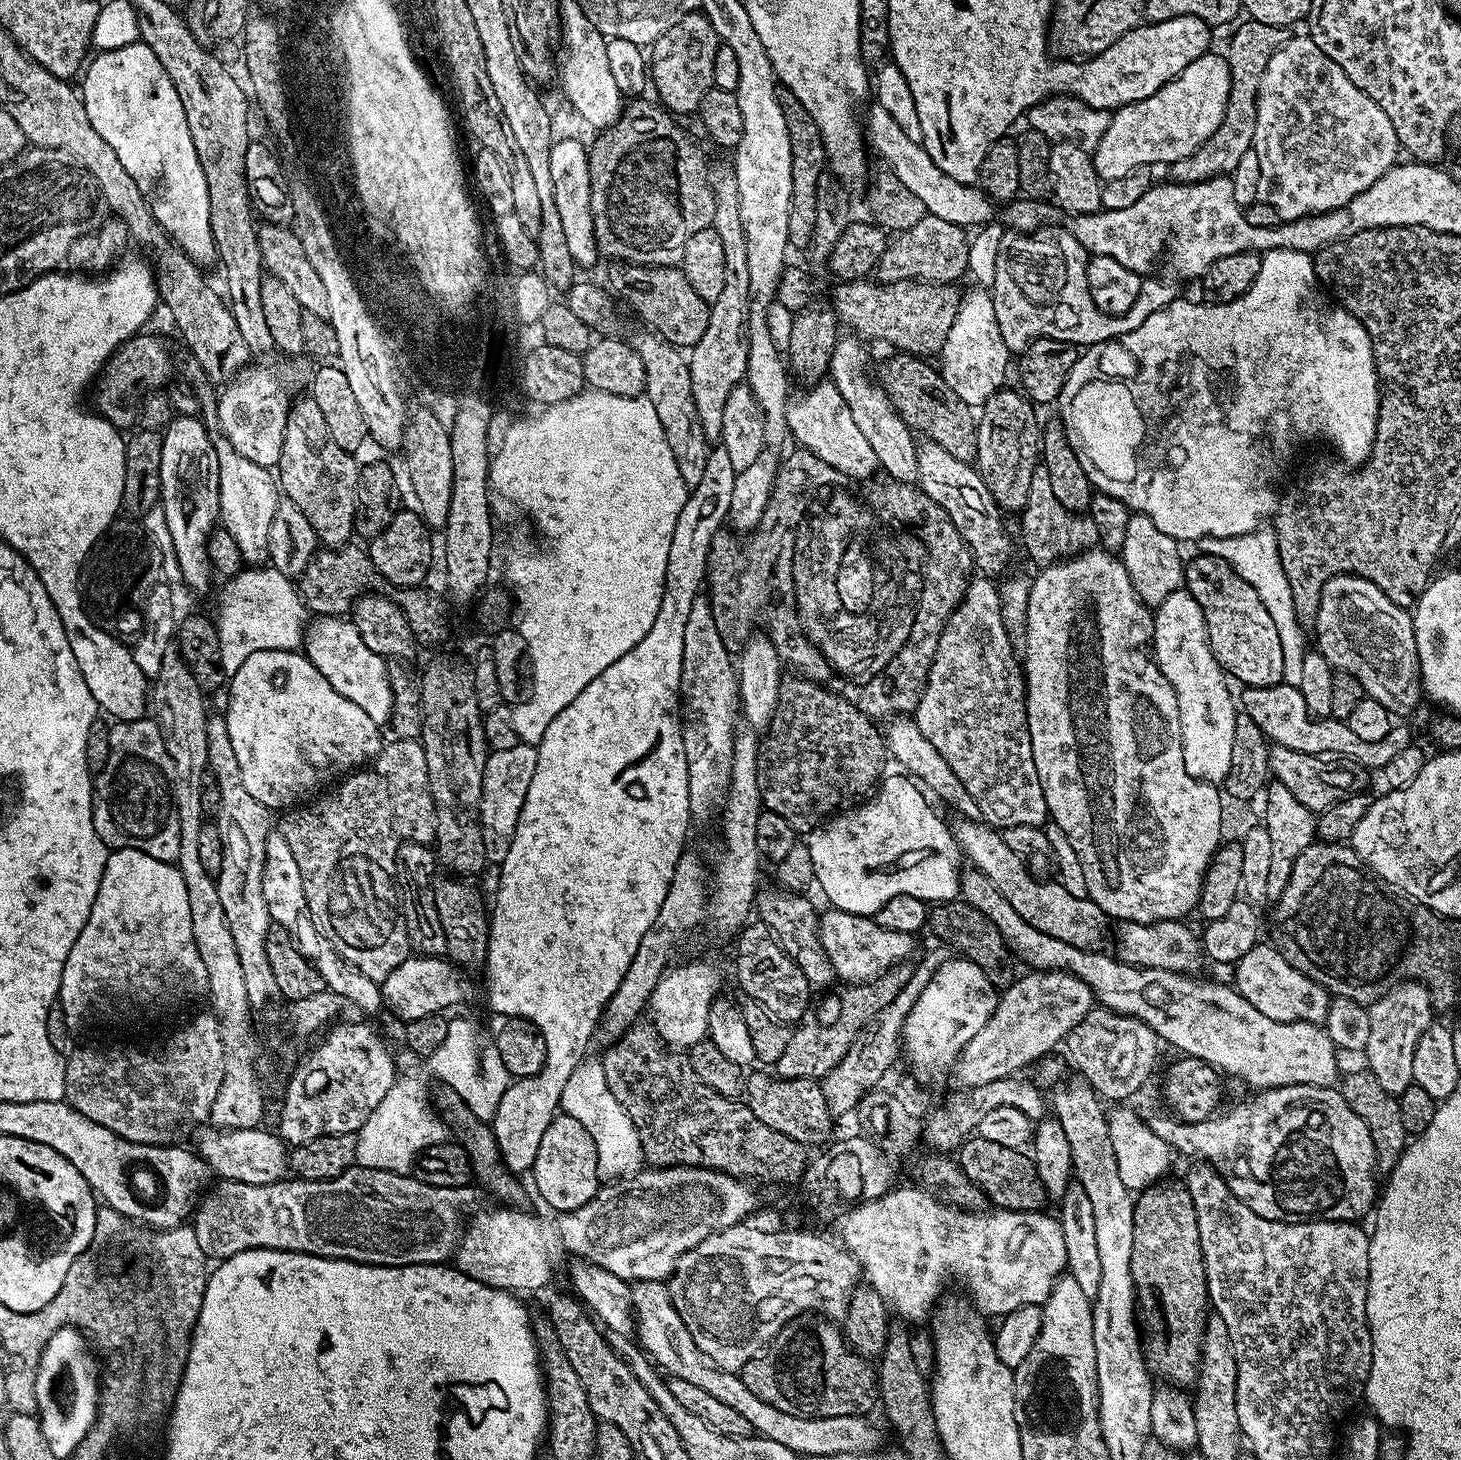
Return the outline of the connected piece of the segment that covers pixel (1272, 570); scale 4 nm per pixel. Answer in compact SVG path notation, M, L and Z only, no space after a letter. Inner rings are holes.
M1259 528L1248 535L1231 536L1230 538L1218 539L1213 536L1204 536L1196 542L1199 553L1207 556L1222 557L1235 572L1242 577L1262 599L1274 626L1278 629L1279 642L1282 643L1282 682L1299 687L1302 682L1302 658L1306 651L1304 645L1303 627L1298 624L1296 613L1293 610L1293 592L1286 582L1286 576L1282 571L1280 555L1277 552L1276 534L1273 529Z

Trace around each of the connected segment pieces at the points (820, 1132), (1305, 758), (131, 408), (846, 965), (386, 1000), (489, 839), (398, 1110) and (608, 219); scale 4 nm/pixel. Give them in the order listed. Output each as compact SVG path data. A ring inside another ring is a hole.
M756 1072L747 1077L743 1095L754 1118L770 1126L770 1130L778 1130L786 1137L794 1138L802 1146L824 1141L832 1130L834 1117L829 1112L821 1083L808 1078L782 1079L769 1076L764 1072Z
M1273 745L1268 751L1269 773L1314 813L1322 813L1330 805L1337 804L1345 795L1359 793L1366 782L1367 771L1344 757L1325 758L1302 754L1288 747Z
M139 332L127 340L104 365L94 384L94 404L97 415L115 428L127 430L139 423L140 407L148 391L161 391L169 385L174 374L174 362L165 340Z
M829 907L828 913L821 915L820 941L826 950L826 958L830 958L833 973L841 976L844 982L867 982L881 976L888 968L907 961L917 937L910 932L898 930L882 930L871 916L859 916Z
M409 955L385 980L379 981L380 998L385 1009L389 1008L400 1022L426 1018L433 1014L443 1013L443 1008L451 1004L460 1004L468 992L468 984L454 970L451 960L438 956Z
M517 742L510 750L489 751L488 761L482 778L482 798L480 799L480 825L482 826L482 846L486 846L488 864L503 864L506 854L510 854L510 842L514 842L514 830L518 830L518 818L526 802L526 790L530 778L534 778L534 766L538 762L536 748L531 744Z
M400 1078L390 1086L390 1090L386 1090L386 1098L378 1102L370 1118L366 1118L360 1131L355 1133L356 1164L362 1168L408 1174L413 1171L413 1160L423 1148L443 1144L449 1136L449 1129L443 1119L428 1109L423 1086L416 1080Z
M636 98L632 105L630 103L623 109L621 116L609 128L605 128L596 137L592 149L587 149L586 161L590 170L590 210L594 218L594 234L596 235L596 251L601 257L612 256L613 261L625 260L627 264L666 264L673 263L672 255L679 253L683 249L684 243L687 242L698 230L709 227L714 218L716 208L716 194L712 181L712 173L708 168L708 162L703 150L675 124L673 117L659 103L651 104L648 100Z

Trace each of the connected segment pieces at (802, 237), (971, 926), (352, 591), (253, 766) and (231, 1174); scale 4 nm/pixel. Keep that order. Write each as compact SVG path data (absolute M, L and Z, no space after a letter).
M783 86L777 87L778 106L782 106L782 114L786 118L786 130L790 130L790 219L786 222L788 242L793 249L807 249L814 234L814 226L818 213L818 182L826 173L826 157L822 134L818 130L818 122L810 118L806 106L790 94Z
M962 898L946 900L937 903L929 911L926 928L940 939L937 941L941 945L952 949L963 959L974 962L974 966L978 966L982 970L982 974L986 974L986 978L991 984L1007 986L1012 983L1014 973L1008 969L1008 956L1010 957L1008 943L1002 938L998 926L994 926L994 922L990 922L990 918L986 918L986 914L982 914L982 910L970 906Z
M349 542L339 550L320 550L298 577L298 595L307 611L316 616L344 616L369 591L374 581L372 560L367 547Z
M258 650L254 654L250 654L250 658L246 658L246 662L242 662L242 666L238 666L238 670L231 673L230 683L226 688L227 692L228 712L226 711L226 719L230 730L230 742L234 746L234 754L238 757L238 770L242 770L242 786L246 786L247 792L252 797L258 798L258 802L262 802L262 806L266 806L270 810L276 810L276 808L288 810L315 797L317 793L327 789L333 782L339 781L345 774L375 760L381 750L381 725L376 724L374 718L370 718L370 714L365 714L359 706L354 706L354 702L350 702L350 698L342 698L342 694L338 694L338 690L334 690L334 686L330 686L330 682L326 678L322 678L322 674L311 664L307 655L301 654L299 651Z
M208 1126L200 1136L199 1156L210 1165L220 1180L273 1184L289 1175L290 1152L275 1131L264 1131L263 1127L221 1130L215 1126Z

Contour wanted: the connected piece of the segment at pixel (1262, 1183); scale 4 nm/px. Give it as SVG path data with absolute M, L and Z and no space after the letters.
M1291 1084L1260 1090L1254 1096L1252 1101L1242 1101L1233 1112L1202 1122L1186 1124L1171 1114L1149 1115L1146 1121L1150 1130L1179 1155L1181 1152L1184 1156L1196 1156L1192 1158L1215 1166L1228 1183L1228 1189L1262 1218L1280 1220L1284 1224L1302 1224L1314 1220L1356 1222L1361 1219L1359 1216L1367 1212L1369 1215L1378 1200L1374 1142L1370 1130L1366 1130L1366 1122L1350 1110L1339 1087Z

